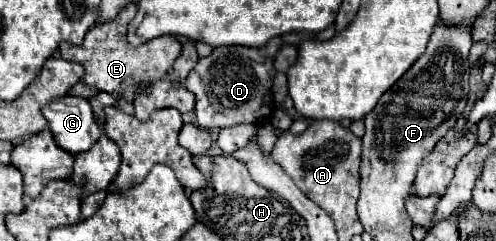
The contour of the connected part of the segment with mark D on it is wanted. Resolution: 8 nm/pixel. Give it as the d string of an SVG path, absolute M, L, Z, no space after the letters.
M277 38L265 46L265 50L253 50L249 46L221 46L213 48L213 52L205 58L199 58L193 74L189 74L185 86L195 94L195 116L201 128L223 128L235 124L257 124L271 116L273 112L273 96L271 84L275 76L273 60L277 56Z

